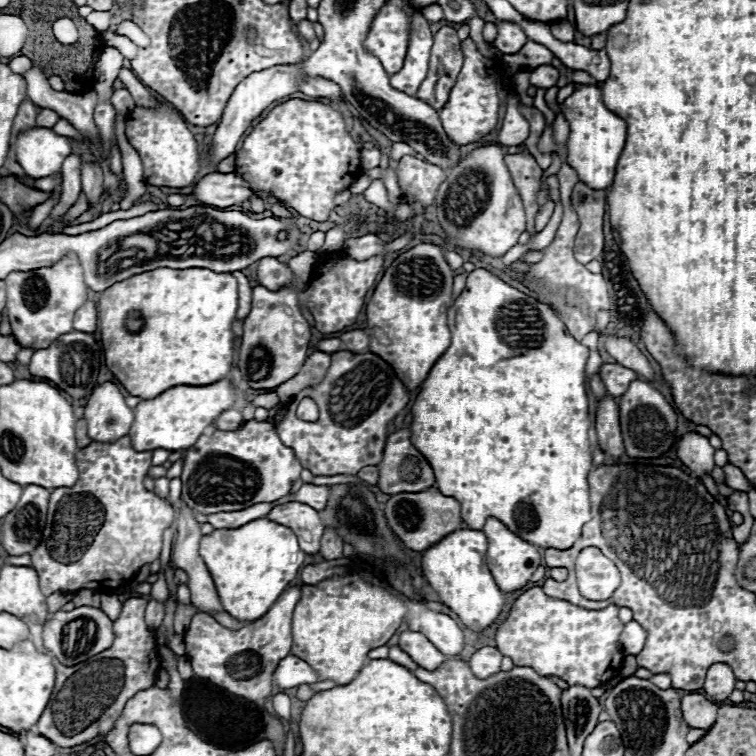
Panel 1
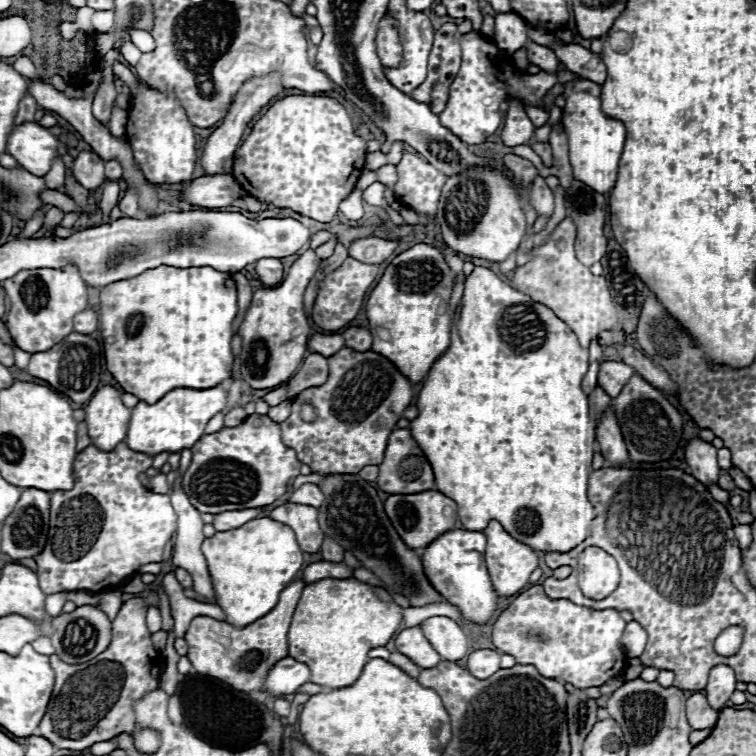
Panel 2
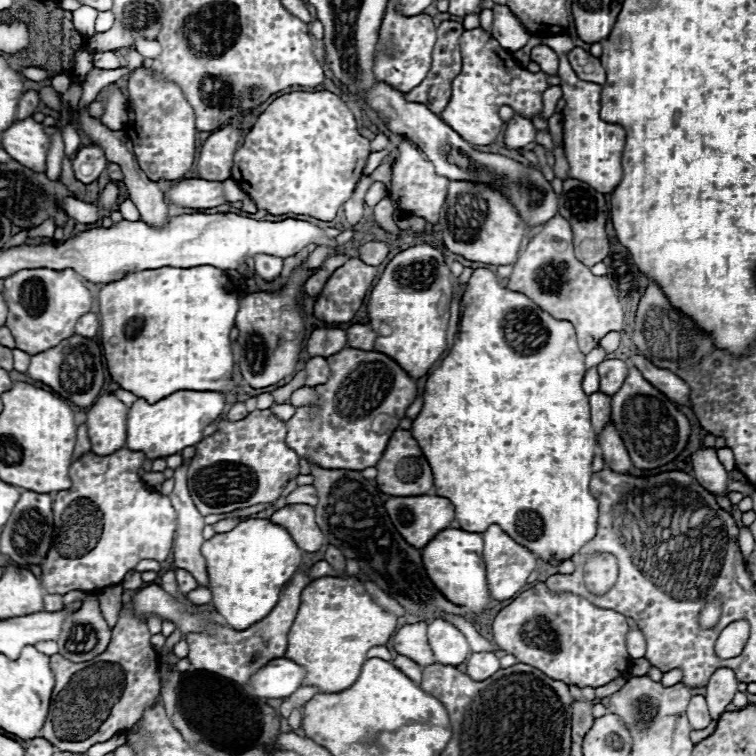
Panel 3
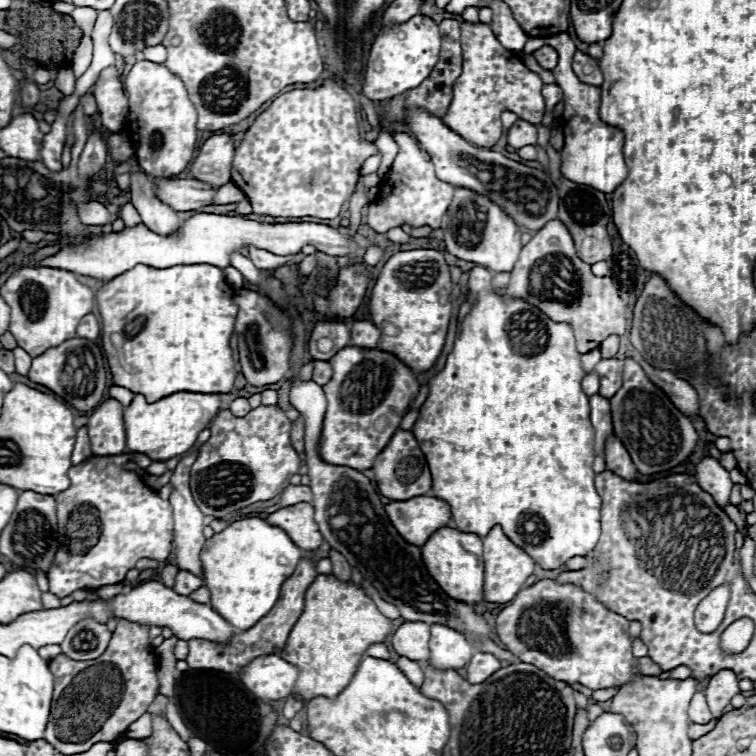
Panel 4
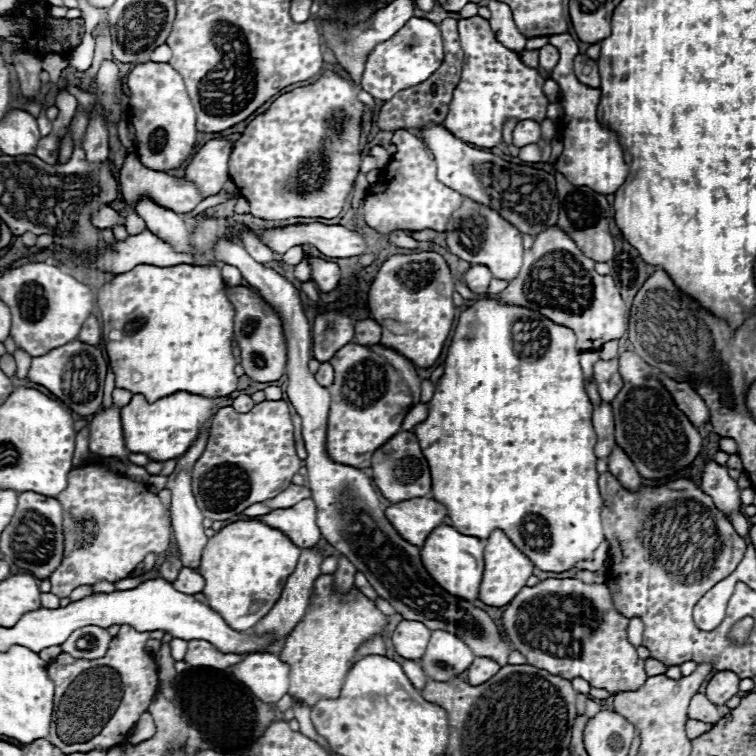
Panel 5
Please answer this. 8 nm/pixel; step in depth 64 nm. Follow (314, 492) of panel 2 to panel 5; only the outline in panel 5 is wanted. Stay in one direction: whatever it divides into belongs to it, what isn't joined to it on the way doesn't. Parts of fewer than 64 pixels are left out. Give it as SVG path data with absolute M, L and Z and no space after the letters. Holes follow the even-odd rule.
M290 484L284 492L278 494L278 498L272 498L270 502L264 502L264 504L270 506L270 508L290 508L290 506L294 506L294 504L298 504L298 502L310 498L310 496L312 494L310 494L310 490L306 486Z

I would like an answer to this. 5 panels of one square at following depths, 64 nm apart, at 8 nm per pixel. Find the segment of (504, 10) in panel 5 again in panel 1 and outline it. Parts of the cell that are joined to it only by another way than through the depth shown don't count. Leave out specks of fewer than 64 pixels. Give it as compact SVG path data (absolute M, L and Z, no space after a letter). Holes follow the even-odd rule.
M500 22L498 24L498 36L494 40L494 46L502 52L502 54L516 54L524 44L526 44L526 36L522 34L520 26L514 26L512 22Z

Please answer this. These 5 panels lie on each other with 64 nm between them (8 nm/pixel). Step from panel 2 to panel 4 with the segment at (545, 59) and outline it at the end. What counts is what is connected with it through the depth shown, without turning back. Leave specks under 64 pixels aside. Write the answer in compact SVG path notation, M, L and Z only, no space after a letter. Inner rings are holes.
M542 46L538 50L534 50L534 58L538 60L538 64L544 68L544 70L554 70L554 66L558 64L558 54L554 48L550 46Z

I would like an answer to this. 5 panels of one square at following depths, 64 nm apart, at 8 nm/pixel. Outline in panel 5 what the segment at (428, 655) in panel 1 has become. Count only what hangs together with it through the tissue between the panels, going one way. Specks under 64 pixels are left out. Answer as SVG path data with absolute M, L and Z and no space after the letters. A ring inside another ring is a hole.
M402 620L392 634L392 644L402 658L420 660L426 652L432 630L416 620Z

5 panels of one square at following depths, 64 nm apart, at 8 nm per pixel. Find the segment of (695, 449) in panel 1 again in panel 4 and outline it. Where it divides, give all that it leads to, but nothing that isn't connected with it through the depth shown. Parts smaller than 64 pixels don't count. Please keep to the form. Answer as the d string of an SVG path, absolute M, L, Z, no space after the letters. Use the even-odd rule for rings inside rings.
M704 456L696 466L696 478L702 490L714 496L718 506L726 506L734 482L728 476L728 470L720 466L720 462L712 456Z

